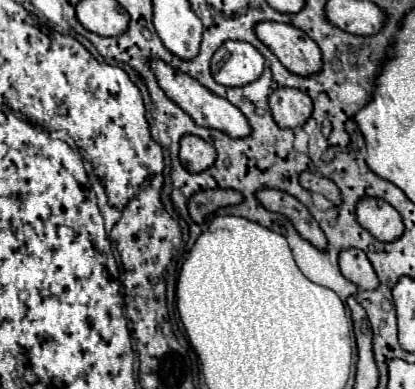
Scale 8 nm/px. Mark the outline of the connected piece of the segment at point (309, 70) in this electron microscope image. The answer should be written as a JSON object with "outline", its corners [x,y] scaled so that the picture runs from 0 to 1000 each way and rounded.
{"outline":[[[622,57],[612,82],[699,185],[747,195],[776,175],[771,123],[723,72],[675,57]]]}

